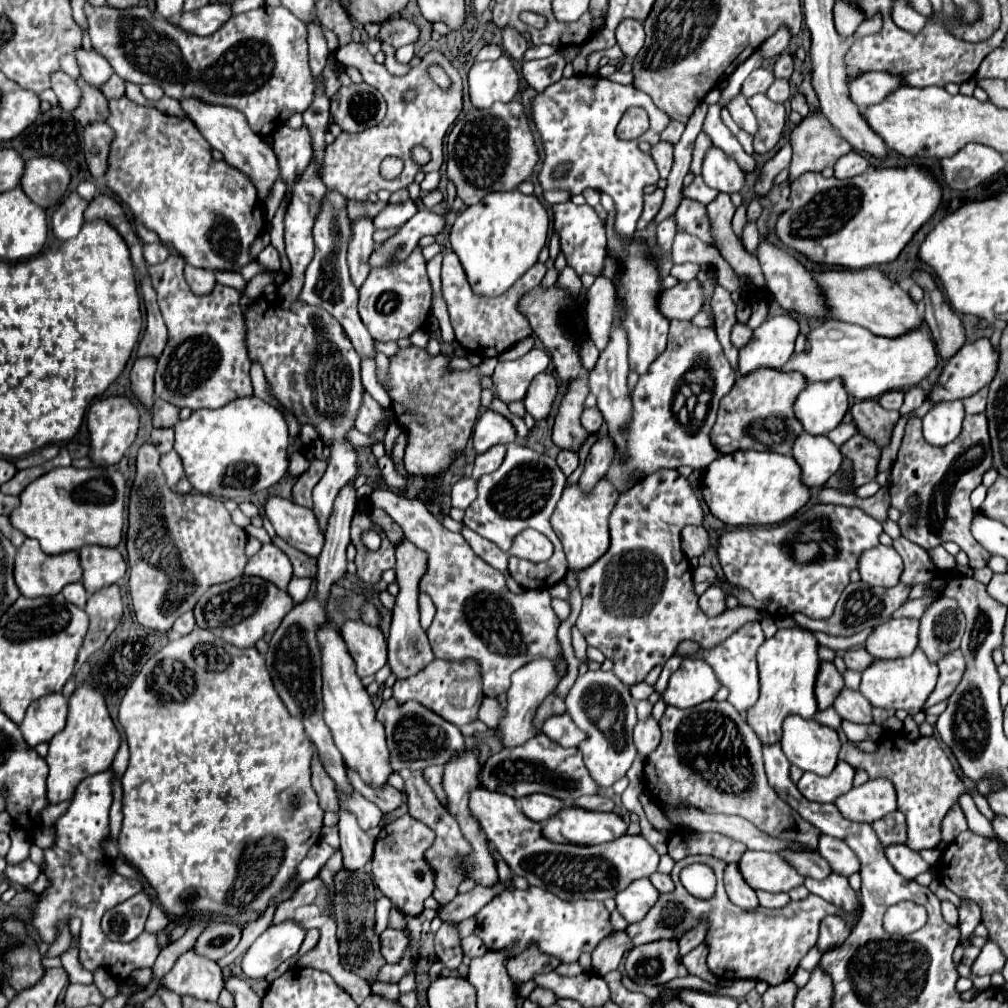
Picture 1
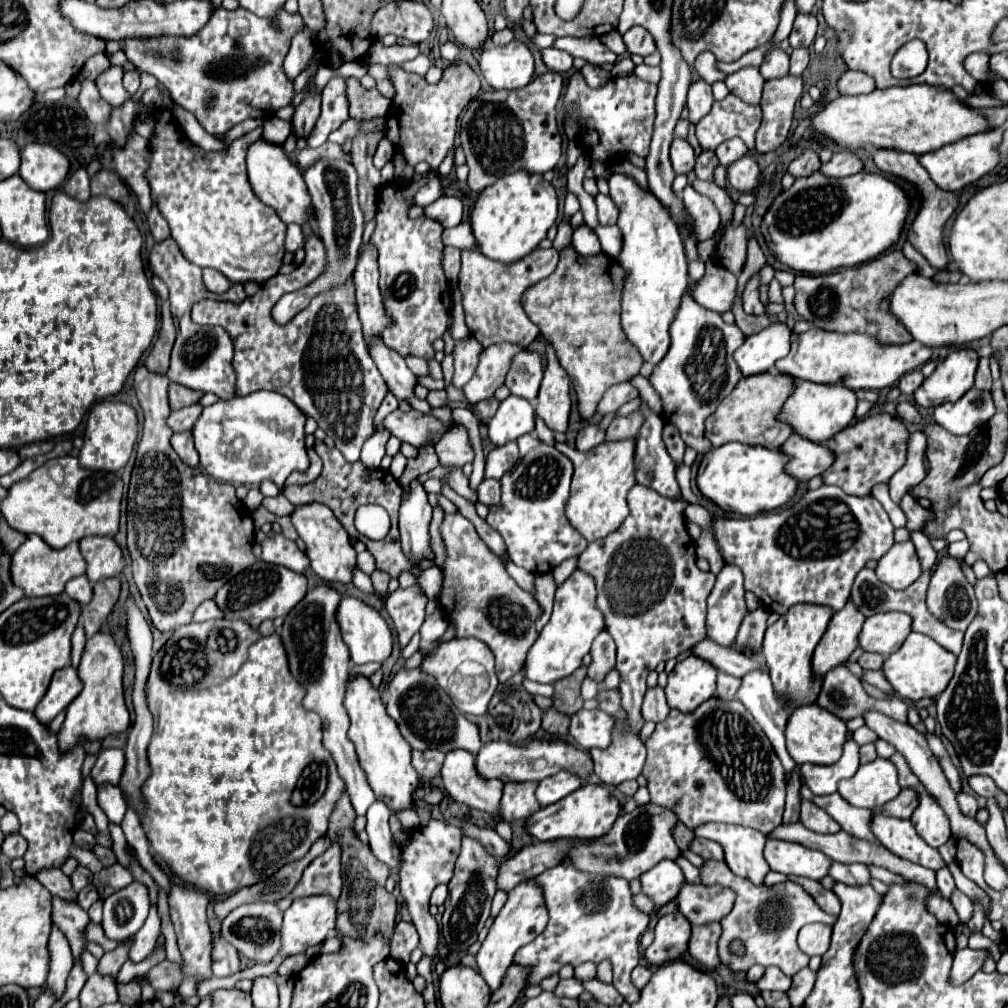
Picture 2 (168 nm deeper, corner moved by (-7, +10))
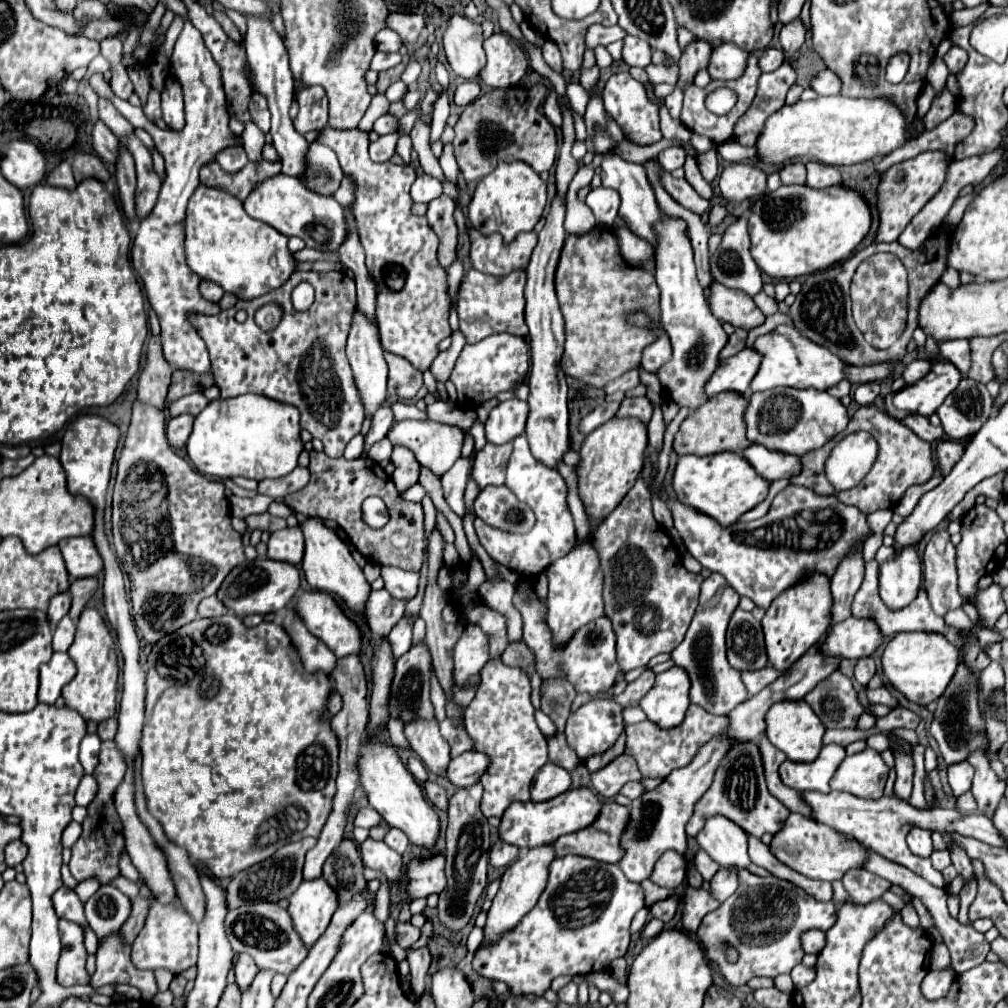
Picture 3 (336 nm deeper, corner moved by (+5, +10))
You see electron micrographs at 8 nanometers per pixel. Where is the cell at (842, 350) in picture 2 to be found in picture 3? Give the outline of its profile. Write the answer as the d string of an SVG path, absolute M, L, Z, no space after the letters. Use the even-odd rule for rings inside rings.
M778 325L772 333L760 335L754 343L754 349L764 355L762 365L756 373L756 377L750 383L750 391L766 391L774 387L796 387L796 389L818 389L828 391L830 387L838 385L842 379L846 379L846 369L852 367L850 363L842 361L838 355L830 353L830 349L816 345L808 337L800 335L798 329L792 325Z

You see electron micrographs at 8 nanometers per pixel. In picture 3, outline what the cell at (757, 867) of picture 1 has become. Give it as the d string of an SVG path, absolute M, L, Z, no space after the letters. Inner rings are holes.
M790 813L790 817L784 821L782 829L772 837L770 851L778 861L788 865L790 869L818 881L834 881L842 879L842 875L848 869L860 869L866 861L866 853L858 841L830 829L828 825L814 823L808 817L802 817L798 813Z

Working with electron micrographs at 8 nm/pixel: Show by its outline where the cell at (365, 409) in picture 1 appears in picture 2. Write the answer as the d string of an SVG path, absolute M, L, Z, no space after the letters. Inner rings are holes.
M392 411L384 419L384 427L392 431L394 437L398 437L404 443L410 443L414 447L426 447L426 445L436 445L442 435L450 431L448 425L438 421L432 415L424 415L418 411Z

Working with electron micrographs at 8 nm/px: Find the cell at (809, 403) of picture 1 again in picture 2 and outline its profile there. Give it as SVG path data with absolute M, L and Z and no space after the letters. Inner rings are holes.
M796 385L778 413L778 421L792 427L792 433L812 443L826 443L854 421L856 395L842 385Z

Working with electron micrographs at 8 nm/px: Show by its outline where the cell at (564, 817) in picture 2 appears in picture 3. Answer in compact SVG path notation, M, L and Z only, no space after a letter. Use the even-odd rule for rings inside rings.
M576 787L568 789L566 793L554 797L554 801L542 801L542 803L514 803L506 813L502 815L500 823L500 837L506 843L512 843L516 847L540 847L550 845L558 837L566 833L574 833L578 829L584 829L584 825L592 825L602 809L600 797L590 787Z

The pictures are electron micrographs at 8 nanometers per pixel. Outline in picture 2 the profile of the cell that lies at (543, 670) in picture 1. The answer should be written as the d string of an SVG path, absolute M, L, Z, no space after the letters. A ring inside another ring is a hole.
M576 569L556 589L554 611L548 625L538 635L536 643L528 651L526 675L538 683L554 683L582 665L582 657L590 651L594 637L604 629L604 615L596 607L596 583L594 577L582 569Z

